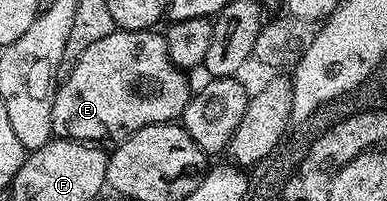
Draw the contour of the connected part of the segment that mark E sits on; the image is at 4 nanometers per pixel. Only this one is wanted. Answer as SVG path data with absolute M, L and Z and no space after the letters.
M118 29L116 33L91 43L83 55L68 70L69 77L57 86L53 104L53 132L58 138L86 143L120 143L148 125L173 123L182 116L191 89L184 72L171 63L167 43L160 32L153 29Z

